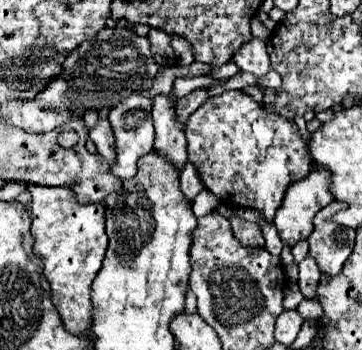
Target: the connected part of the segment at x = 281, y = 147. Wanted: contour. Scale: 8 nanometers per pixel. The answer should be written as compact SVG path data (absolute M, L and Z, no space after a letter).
M225 91L223 95L205 101L195 111L195 117L189 117L185 125L185 137L189 141L189 161L197 167L203 185L221 203L243 209L255 209L267 223L273 221L275 211L281 207L287 187L299 179L305 179L311 169L307 143L301 139L297 125L281 115L265 111L243 91Z

